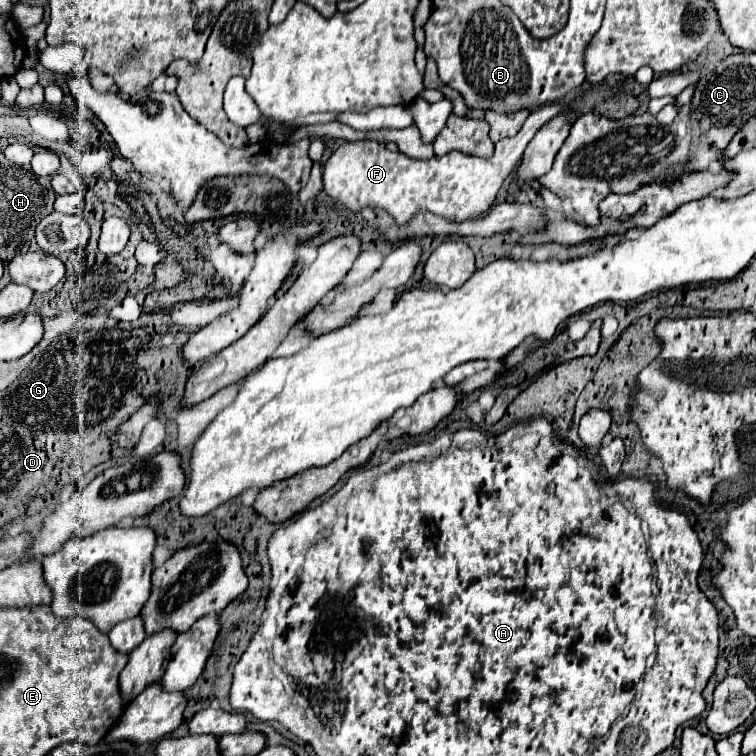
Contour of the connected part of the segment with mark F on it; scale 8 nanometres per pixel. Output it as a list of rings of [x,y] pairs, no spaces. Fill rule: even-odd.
[[[549,103],[531,111],[515,137],[495,143],[495,153],[491,159],[465,155],[461,151],[451,151],[443,157],[413,159],[401,151],[389,151],[383,143],[371,139],[343,143],[325,161],[325,193],[353,213],[359,213],[365,207],[383,209],[399,225],[409,223],[419,211],[431,211],[455,223],[475,219],[491,209],[503,181],[513,173],[527,143],[535,137],[539,127],[545,125],[549,119],[557,117],[559,113],[565,113],[569,107],[569,103]]]

